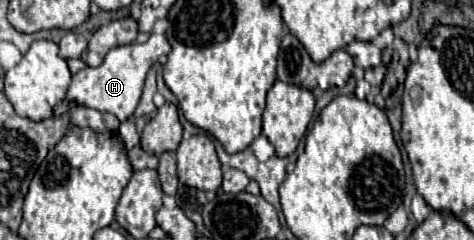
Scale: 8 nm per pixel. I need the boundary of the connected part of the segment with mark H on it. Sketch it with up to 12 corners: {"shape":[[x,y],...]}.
{"shape":[[164,35],[116,47],[72,77],[68,101],[134,115]]}

